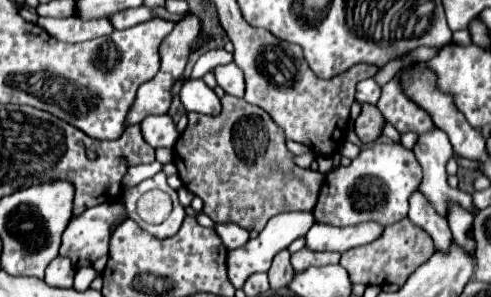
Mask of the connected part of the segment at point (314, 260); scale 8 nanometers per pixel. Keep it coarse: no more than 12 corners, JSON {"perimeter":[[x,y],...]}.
{"perimeter":[[307,247],[291,255],[295,271],[311,265],[339,263],[335,251],[311,251]]}

